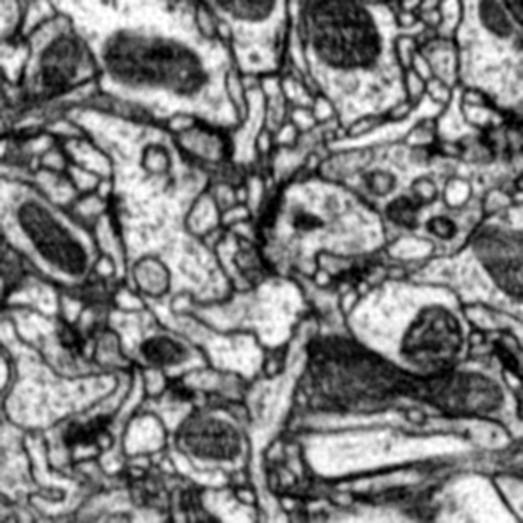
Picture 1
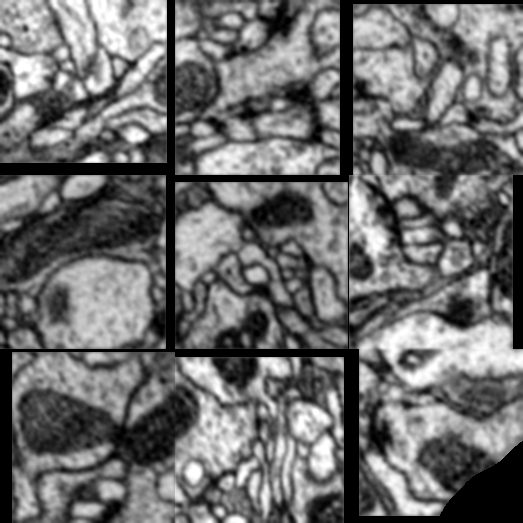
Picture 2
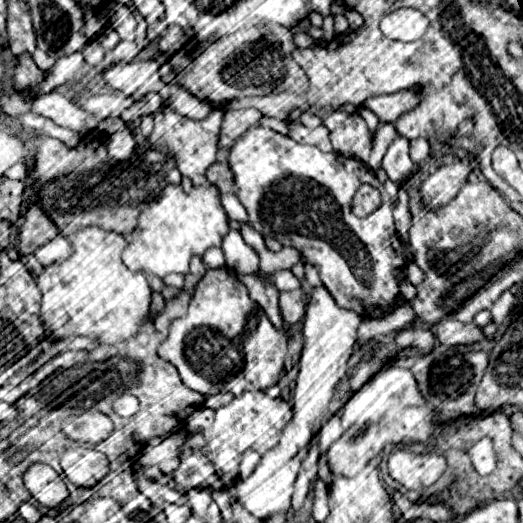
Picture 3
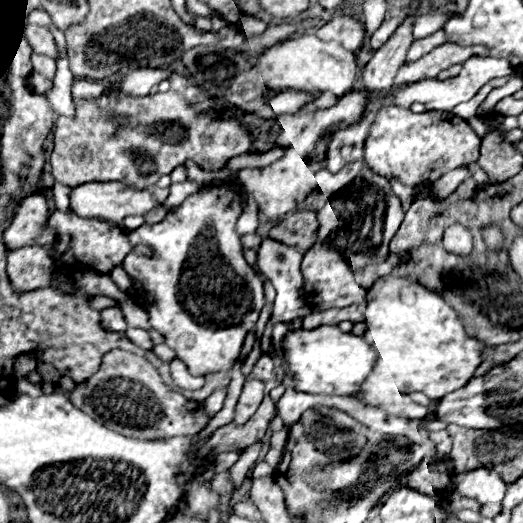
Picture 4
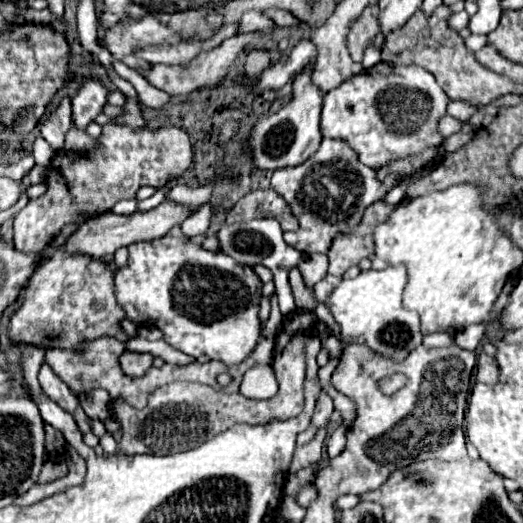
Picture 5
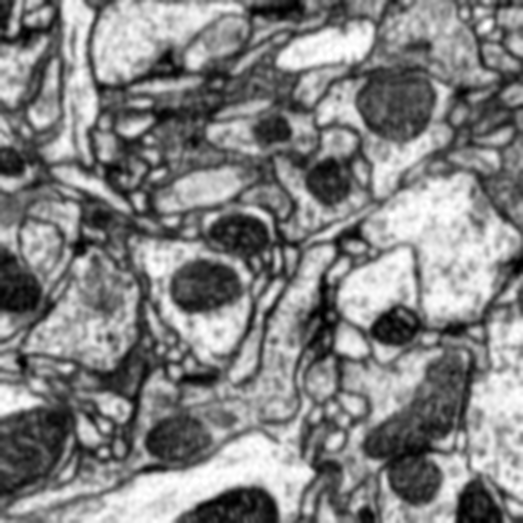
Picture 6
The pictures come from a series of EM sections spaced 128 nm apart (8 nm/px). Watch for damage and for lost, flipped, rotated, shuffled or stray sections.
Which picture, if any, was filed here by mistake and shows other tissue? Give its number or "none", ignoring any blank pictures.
none

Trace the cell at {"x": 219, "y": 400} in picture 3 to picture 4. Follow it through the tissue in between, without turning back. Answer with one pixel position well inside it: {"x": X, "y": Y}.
{"x": 407, "y": 195}

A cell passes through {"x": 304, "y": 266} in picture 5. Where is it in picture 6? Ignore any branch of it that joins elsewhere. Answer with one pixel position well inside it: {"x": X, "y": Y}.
{"x": 163, "y": 435}

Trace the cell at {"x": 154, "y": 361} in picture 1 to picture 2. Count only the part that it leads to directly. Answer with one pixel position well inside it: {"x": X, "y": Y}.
{"x": 295, "y": 122}

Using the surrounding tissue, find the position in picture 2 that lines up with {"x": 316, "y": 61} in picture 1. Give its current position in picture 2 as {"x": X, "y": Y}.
{"x": 330, "y": 471}

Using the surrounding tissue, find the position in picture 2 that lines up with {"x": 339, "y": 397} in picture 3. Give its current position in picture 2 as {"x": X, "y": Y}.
{"x": 370, "y": 355}

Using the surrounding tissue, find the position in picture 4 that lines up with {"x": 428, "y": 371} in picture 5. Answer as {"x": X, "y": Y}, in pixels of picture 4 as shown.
{"x": 378, "y": 448}

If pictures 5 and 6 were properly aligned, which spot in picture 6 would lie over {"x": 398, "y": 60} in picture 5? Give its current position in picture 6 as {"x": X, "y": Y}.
{"x": 390, "y": 57}

